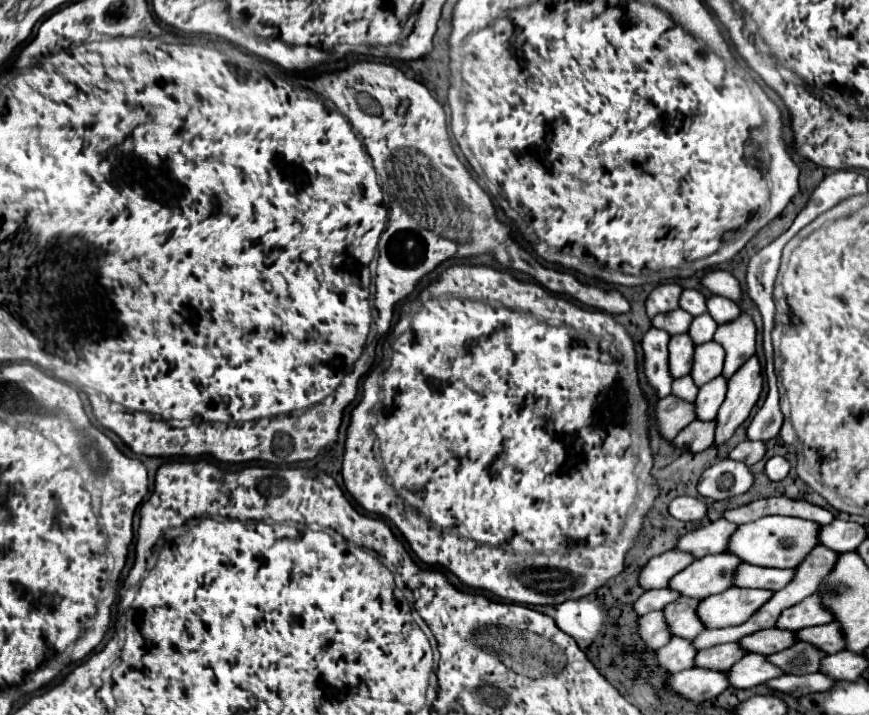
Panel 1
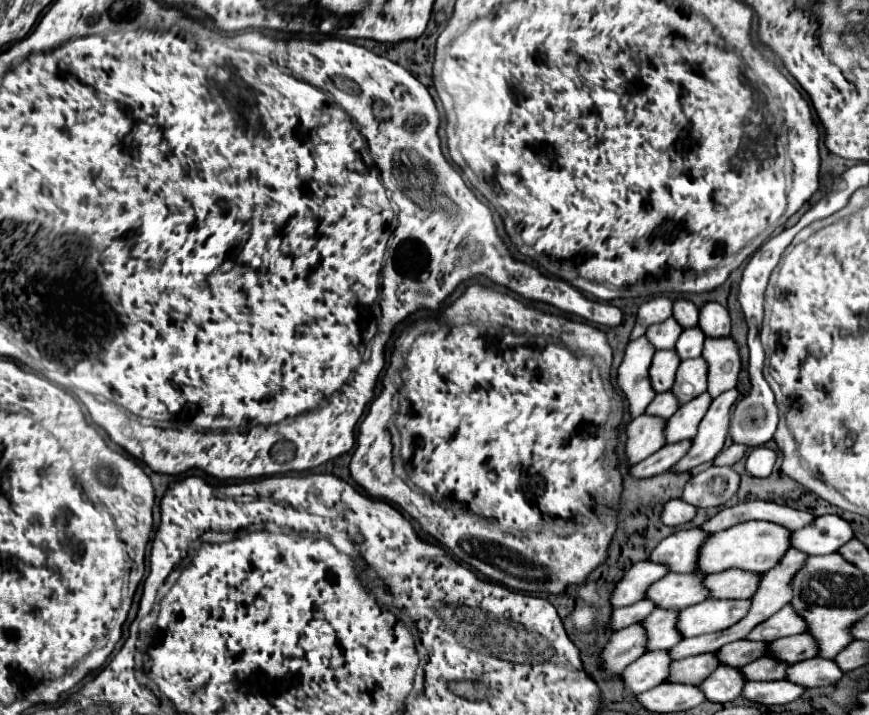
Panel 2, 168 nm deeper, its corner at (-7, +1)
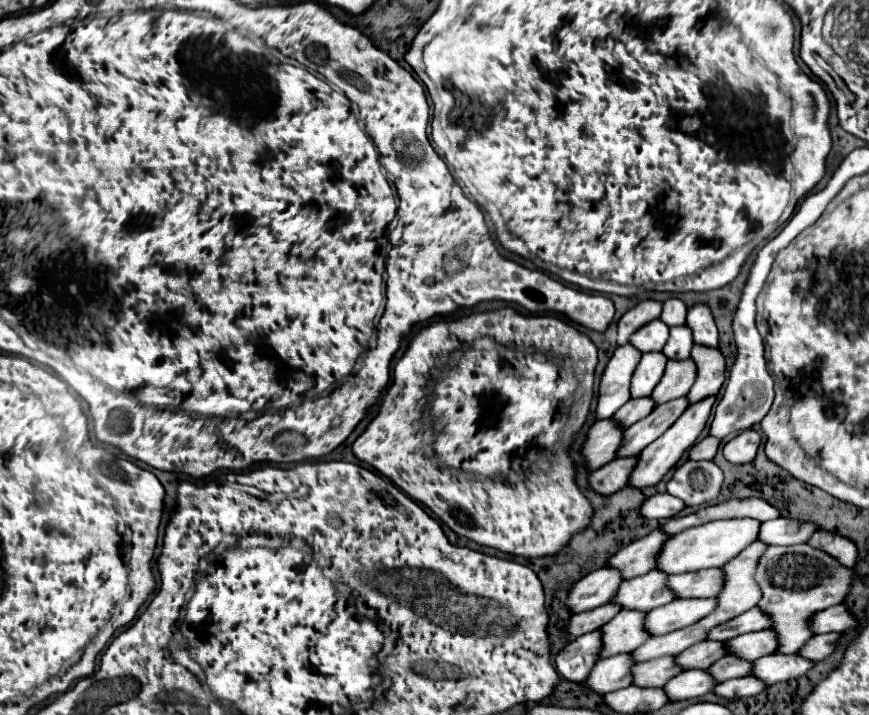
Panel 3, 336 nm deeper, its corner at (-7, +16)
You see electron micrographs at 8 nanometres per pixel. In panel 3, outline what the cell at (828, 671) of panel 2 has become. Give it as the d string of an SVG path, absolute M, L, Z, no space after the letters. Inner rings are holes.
M769 654L763 656L755 662L751 662L751 676L755 676L757 680L761 680L765 686L783 682L783 680L791 680L791 678L799 678L803 676L813 664L809 664L809 660L797 660L797 656L789 654Z

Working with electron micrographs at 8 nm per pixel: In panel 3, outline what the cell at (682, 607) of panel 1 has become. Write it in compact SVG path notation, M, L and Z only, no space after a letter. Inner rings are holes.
M619 612L613 620L603 624L599 658L603 660L623 652L633 652L633 648L641 646L647 640L641 628L643 618L645 614L641 612Z

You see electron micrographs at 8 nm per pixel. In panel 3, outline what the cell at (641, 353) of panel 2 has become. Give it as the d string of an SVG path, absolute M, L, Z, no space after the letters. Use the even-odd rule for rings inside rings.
M629 344L619 346L609 360L601 384L599 384L599 400L597 400L597 410L595 418L605 420L611 418L629 398L629 386L631 386L631 376L637 368L641 354L635 348L629 348Z

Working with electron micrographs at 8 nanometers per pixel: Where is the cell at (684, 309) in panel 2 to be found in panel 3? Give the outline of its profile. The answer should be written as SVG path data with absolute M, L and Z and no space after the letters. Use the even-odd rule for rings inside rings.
M671 298L663 304L663 312L661 312L661 320L673 328L673 326L683 326L685 324L685 316L687 316L687 306L677 300L677 298Z

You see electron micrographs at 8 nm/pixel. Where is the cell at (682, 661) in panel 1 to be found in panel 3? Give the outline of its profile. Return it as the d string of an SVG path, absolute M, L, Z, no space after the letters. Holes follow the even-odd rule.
M629 654L611 656L609 660L599 660L591 668L589 676L583 680L583 686L589 692L601 694L601 696L627 688L631 684L631 668L633 668L633 662L629 660Z

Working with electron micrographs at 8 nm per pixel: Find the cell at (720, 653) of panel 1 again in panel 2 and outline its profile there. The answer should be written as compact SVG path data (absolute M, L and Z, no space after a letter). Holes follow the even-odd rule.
M701 653L693 657L685 657L679 661L673 661L673 671L667 681L675 683L703 683L717 667L719 667L717 653Z

